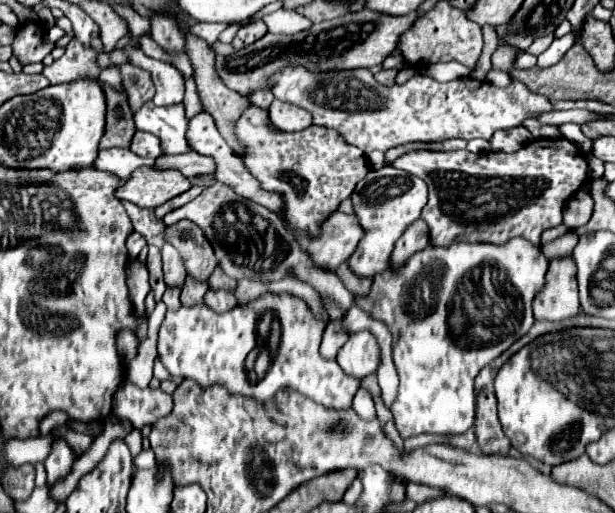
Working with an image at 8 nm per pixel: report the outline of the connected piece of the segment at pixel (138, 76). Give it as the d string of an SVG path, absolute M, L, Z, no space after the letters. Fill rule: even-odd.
M130 63L122 65L122 79L124 79L124 89L130 99L130 107L138 111L148 99L154 97L154 83L148 71L134 67Z

